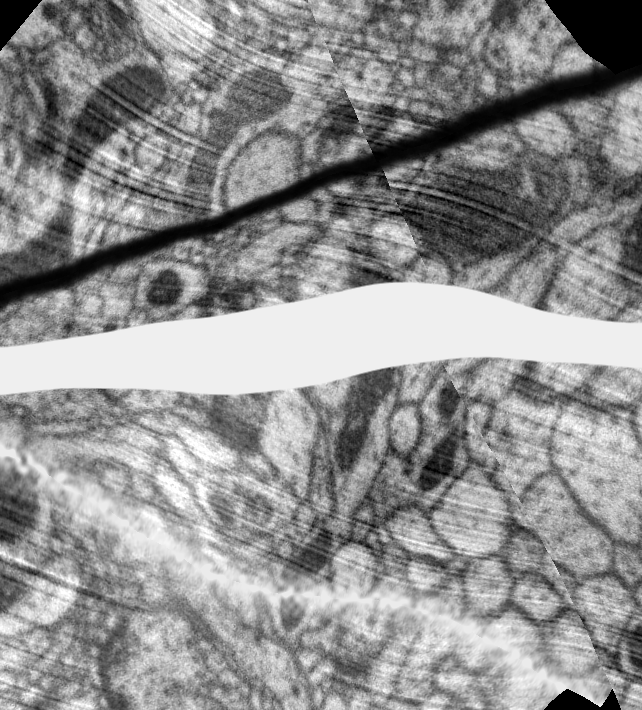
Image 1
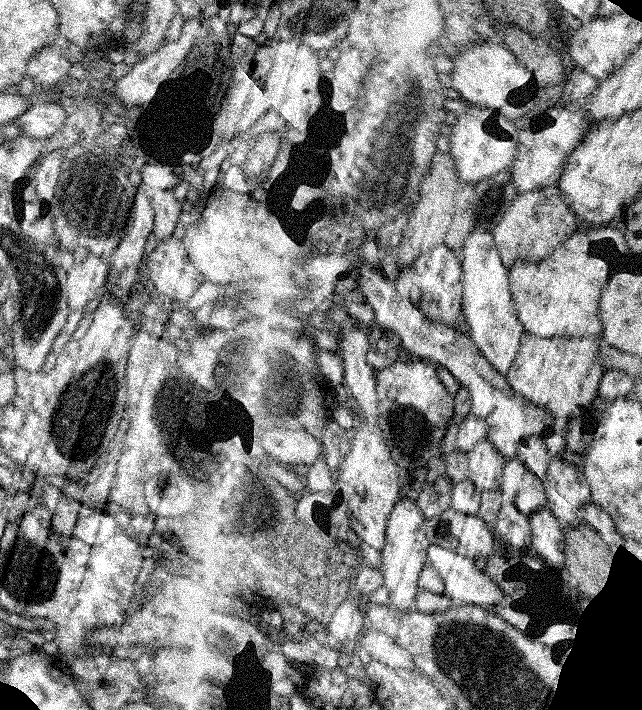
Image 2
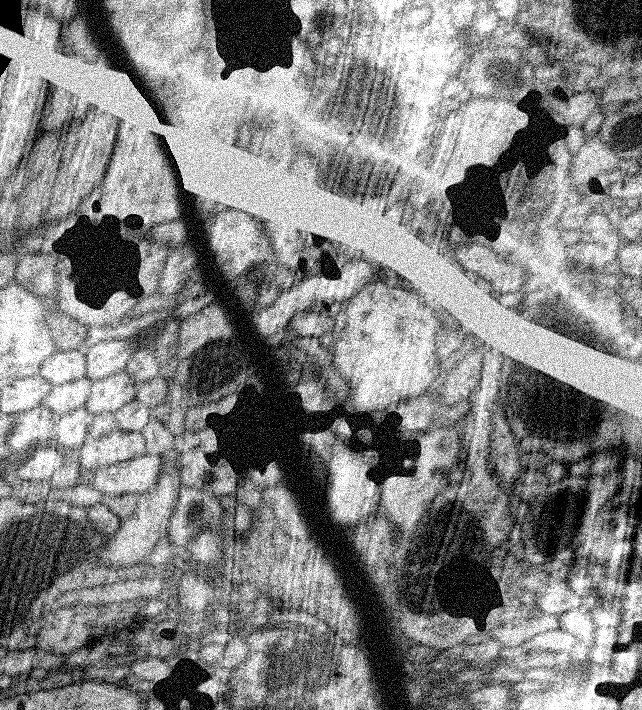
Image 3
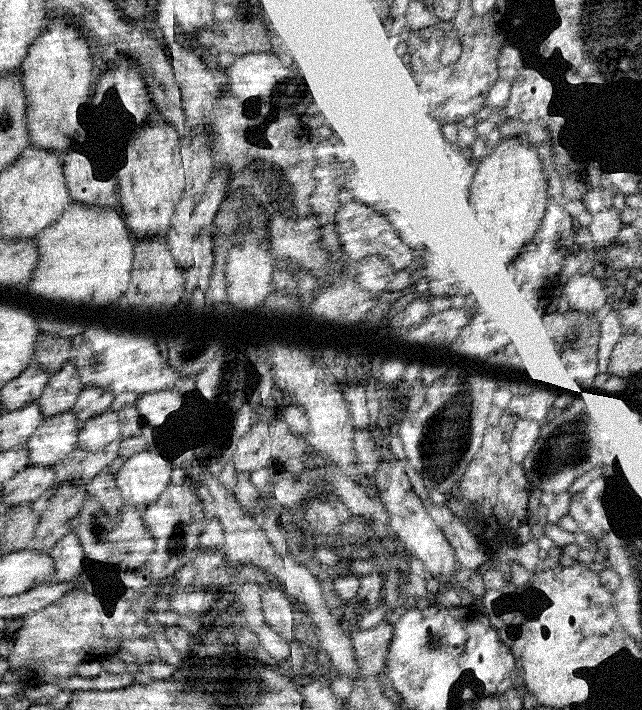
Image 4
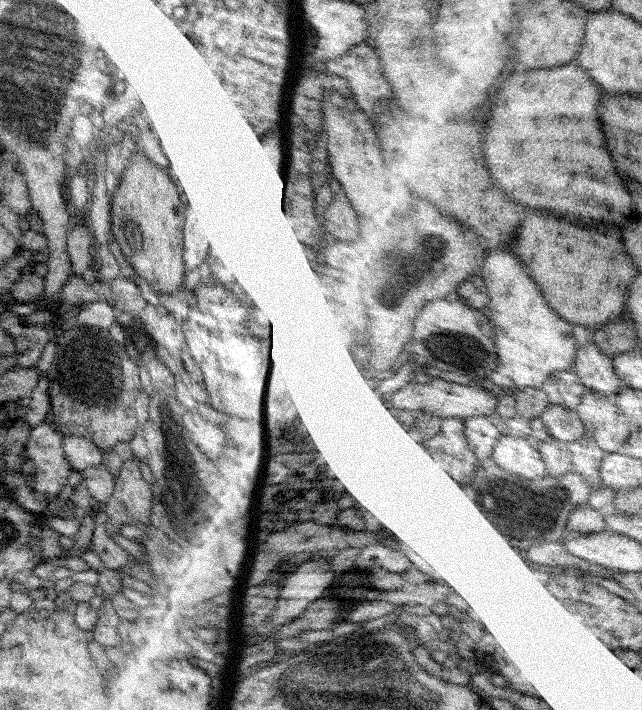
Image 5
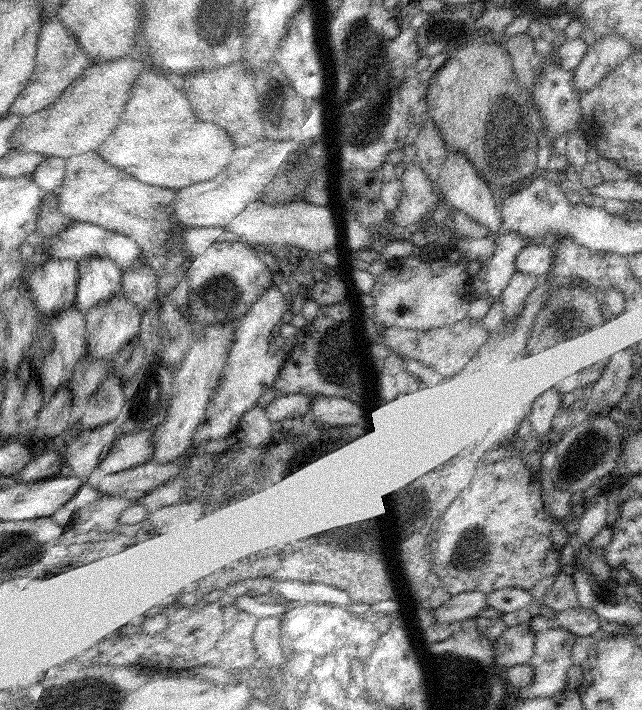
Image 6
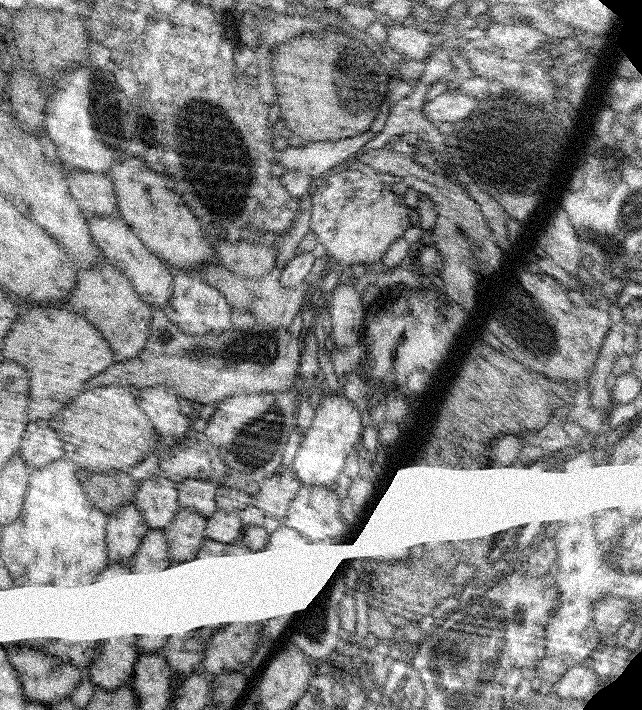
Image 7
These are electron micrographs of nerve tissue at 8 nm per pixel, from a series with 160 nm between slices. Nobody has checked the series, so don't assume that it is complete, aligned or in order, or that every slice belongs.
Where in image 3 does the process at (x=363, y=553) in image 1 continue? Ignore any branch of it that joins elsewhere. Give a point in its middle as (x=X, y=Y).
(x=138, y=476)

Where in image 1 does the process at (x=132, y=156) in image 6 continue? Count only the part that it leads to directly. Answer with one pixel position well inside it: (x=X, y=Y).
(x=608, y=474)

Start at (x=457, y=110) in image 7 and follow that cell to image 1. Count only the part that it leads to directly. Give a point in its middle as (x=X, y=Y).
(x=153, y=153)

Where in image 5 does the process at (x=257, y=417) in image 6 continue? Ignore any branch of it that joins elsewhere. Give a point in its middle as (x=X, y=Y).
(x=307, y=583)

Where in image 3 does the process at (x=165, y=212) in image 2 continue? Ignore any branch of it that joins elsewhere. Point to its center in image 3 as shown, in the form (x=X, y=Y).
(x=459, y=382)

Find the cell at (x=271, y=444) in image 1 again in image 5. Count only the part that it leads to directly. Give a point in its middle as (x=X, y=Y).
(x=233, y=370)

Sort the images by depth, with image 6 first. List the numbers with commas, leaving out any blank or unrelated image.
6, 2, 3, 7, 5, 4, 1

